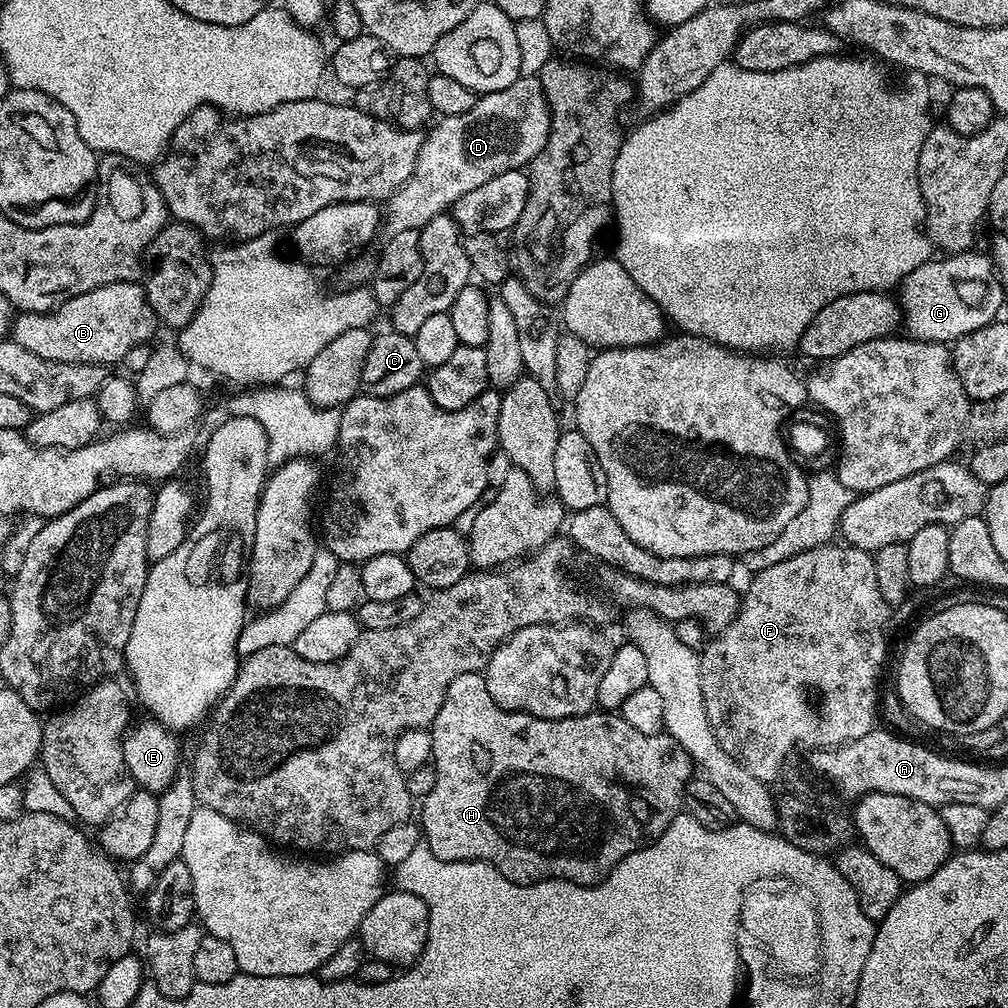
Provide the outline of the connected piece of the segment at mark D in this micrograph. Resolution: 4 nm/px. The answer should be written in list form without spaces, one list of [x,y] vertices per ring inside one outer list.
[[[520,75],[514,83],[506,86],[506,90],[483,93],[477,99],[474,110],[437,119],[431,128],[432,133],[424,136],[414,174],[404,183],[404,187],[397,190],[387,201],[386,228],[389,233],[401,232],[407,228],[424,228],[430,222],[430,218],[445,215],[452,204],[458,202],[458,198],[462,198],[462,194],[478,190],[482,182],[490,182],[490,178],[498,174],[506,174],[515,168],[523,169],[531,164],[548,141],[552,129],[552,111],[548,108],[539,76]]]

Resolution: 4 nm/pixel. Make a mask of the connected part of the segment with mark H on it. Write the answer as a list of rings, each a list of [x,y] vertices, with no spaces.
[[[467,672],[466,674],[458,674],[454,678],[454,682],[450,682],[450,686],[446,690],[446,698],[442,702],[442,706],[437,710],[434,722],[430,725],[432,734],[432,759],[430,761],[433,768],[436,769],[436,777],[434,778],[434,790],[430,790],[430,794],[426,794],[422,800],[424,804],[419,805],[418,823],[422,829],[423,839],[428,845],[428,849],[435,854],[440,860],[446,862],[458,862],[459,860],[474,860],[482,864],[493,864],[494,867],[502,873],[506,879],[513,880],[515,884],[537,884],[539,880],[569,880],[572,884],[583,884],[591,886],[593,884],[601,884],[610,873],[614,870],[614,866],[618,866],[618,862],[622,862],[622,858],[626,858],[630,854],[634,854],[639,848],[646,844],[652,843],[657,836],[661,836],[668,827],[671,826],[675,816],[681,815],[682,805],[684,802],[684,785],[694,776],[694,765],[692,759],[686,754],[686,750],[682,750],[682,746],[678,746],[678,742],[672,736],[661,734],[659,736],[647,736],[646,734],[638,734],[638,730],[634,730],[634,726],[630,726],[630,722],[626,722],[619,714],[609,714],[604,710],[593,710],[585,714],[585,716],[571,716],[570,718],[562,718],[561,720],[543,720],[537,716],[531,716],[525,712],[511,712],[502,706],[498,706],[498,702],[494,702],[494,698],[490,698],[490,690],[486,686],[483,675],[478,672]]]

